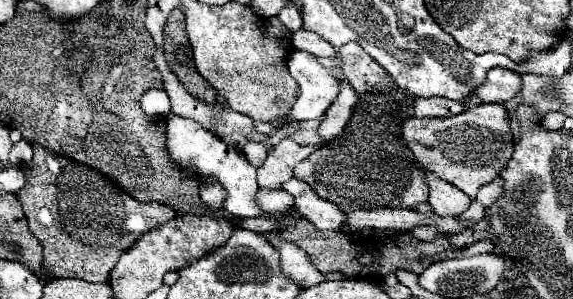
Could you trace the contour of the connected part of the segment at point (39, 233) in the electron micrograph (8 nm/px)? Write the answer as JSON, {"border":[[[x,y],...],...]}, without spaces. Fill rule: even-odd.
{"border":[[[34,145],[34,157],[28,163],[22,163],[20,169],[26,177],[26,185],[16,193],[16,197],[22,203],[30,231],[44,249],[42,269],[48,277],[82,277],[90,283],[106,283],[122,253],[126,253],[142,233],[148,233],[150,229],[160,227],[162,223],[176,217],[176,211],[168,205],[140,203],[120,187],[116,187],[106,175],[72,159],[58,157],[56,153],[46,151],[40,145]]]}

